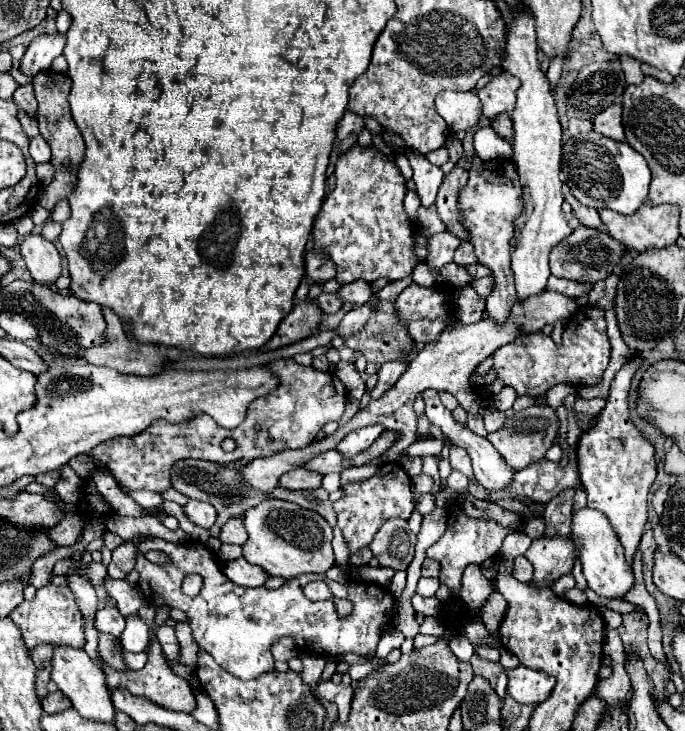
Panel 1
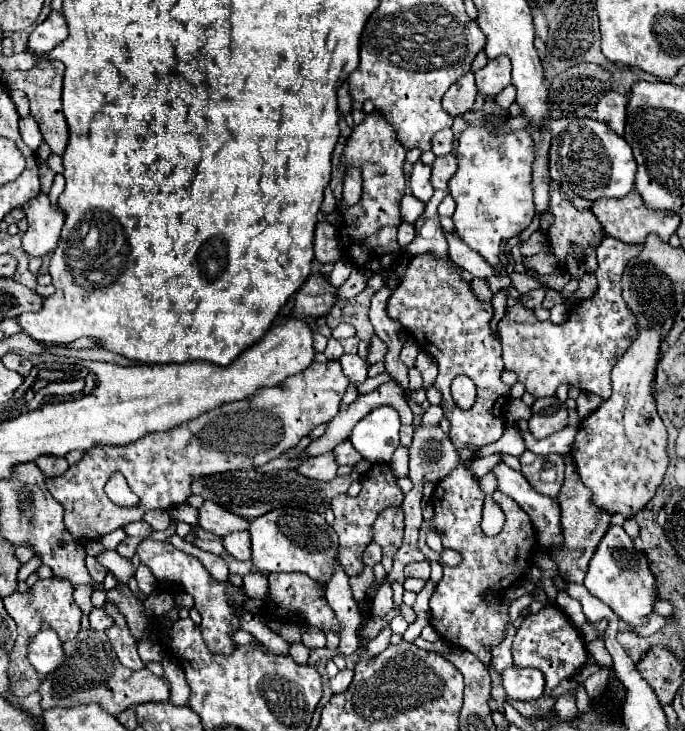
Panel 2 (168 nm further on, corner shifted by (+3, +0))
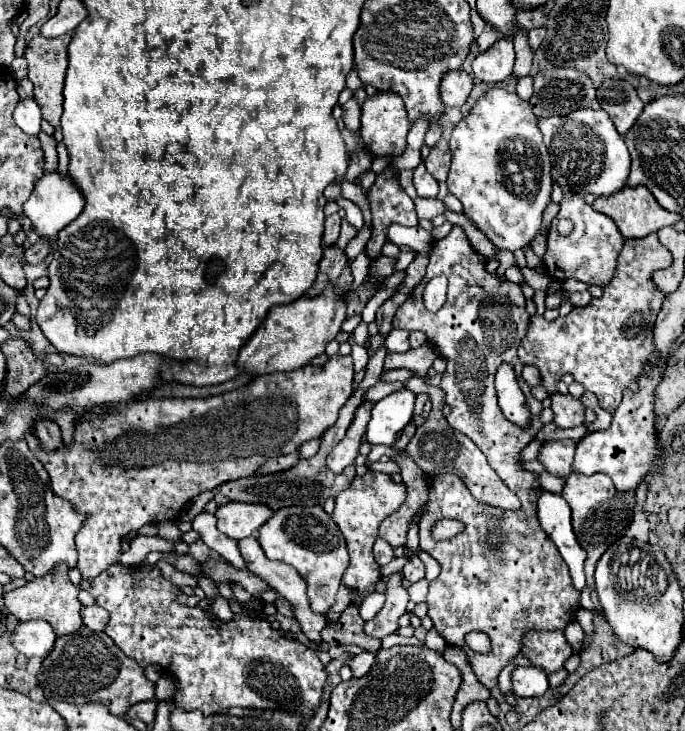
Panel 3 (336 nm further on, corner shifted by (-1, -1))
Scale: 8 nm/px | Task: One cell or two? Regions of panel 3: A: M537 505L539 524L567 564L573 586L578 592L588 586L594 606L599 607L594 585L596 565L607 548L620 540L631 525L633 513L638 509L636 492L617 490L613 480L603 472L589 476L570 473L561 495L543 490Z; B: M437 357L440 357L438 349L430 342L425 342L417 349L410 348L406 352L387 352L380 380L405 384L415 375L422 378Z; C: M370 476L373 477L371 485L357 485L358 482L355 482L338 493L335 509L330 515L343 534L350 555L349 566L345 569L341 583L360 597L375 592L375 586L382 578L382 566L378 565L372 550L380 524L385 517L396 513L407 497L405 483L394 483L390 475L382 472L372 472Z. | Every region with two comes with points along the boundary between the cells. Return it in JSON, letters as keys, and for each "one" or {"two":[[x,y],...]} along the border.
{"A":{"two":[[561,494],[571,511],[572,530],[586,553],[583,563],[586,585]]},"B":{"two":[[384,370],[406,367],[416,374]]},"C":"one"}

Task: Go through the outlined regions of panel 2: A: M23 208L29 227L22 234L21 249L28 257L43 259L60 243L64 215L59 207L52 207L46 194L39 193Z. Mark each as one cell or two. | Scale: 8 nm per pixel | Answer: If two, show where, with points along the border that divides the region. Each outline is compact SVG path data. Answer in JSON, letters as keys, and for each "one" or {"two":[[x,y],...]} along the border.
{"A":"one"}

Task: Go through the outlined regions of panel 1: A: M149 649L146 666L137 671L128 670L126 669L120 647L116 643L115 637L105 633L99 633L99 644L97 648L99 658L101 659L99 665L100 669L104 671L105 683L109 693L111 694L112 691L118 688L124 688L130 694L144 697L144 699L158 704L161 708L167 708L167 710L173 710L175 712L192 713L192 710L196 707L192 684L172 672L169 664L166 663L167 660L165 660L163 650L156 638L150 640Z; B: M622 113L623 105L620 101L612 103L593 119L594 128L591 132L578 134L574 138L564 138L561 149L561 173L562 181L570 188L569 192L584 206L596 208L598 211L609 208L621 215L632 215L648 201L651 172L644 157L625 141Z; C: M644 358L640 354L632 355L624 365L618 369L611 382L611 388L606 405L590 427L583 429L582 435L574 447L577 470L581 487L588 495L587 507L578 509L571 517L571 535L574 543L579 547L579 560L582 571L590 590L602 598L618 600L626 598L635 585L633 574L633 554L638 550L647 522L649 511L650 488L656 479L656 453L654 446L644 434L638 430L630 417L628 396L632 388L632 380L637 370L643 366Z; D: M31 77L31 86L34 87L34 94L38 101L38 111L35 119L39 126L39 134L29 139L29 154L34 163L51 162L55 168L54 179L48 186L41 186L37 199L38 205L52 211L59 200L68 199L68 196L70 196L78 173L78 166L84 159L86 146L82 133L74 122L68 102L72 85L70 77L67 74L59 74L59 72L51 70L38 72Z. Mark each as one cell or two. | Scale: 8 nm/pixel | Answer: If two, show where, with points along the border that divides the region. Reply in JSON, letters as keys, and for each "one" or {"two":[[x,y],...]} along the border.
{"A":{"two":[[100,660],[103,660],[116,670],[125,669]]},"B":{"two":[[593,130],[608,135],[613,139],[624,141]]},"C":{"two":[[586,507],[592,507],[605,515],[622,544],[627,560],[631,564]]},"D":{"two":[[39,134],[49,146],[50,161]]}}

